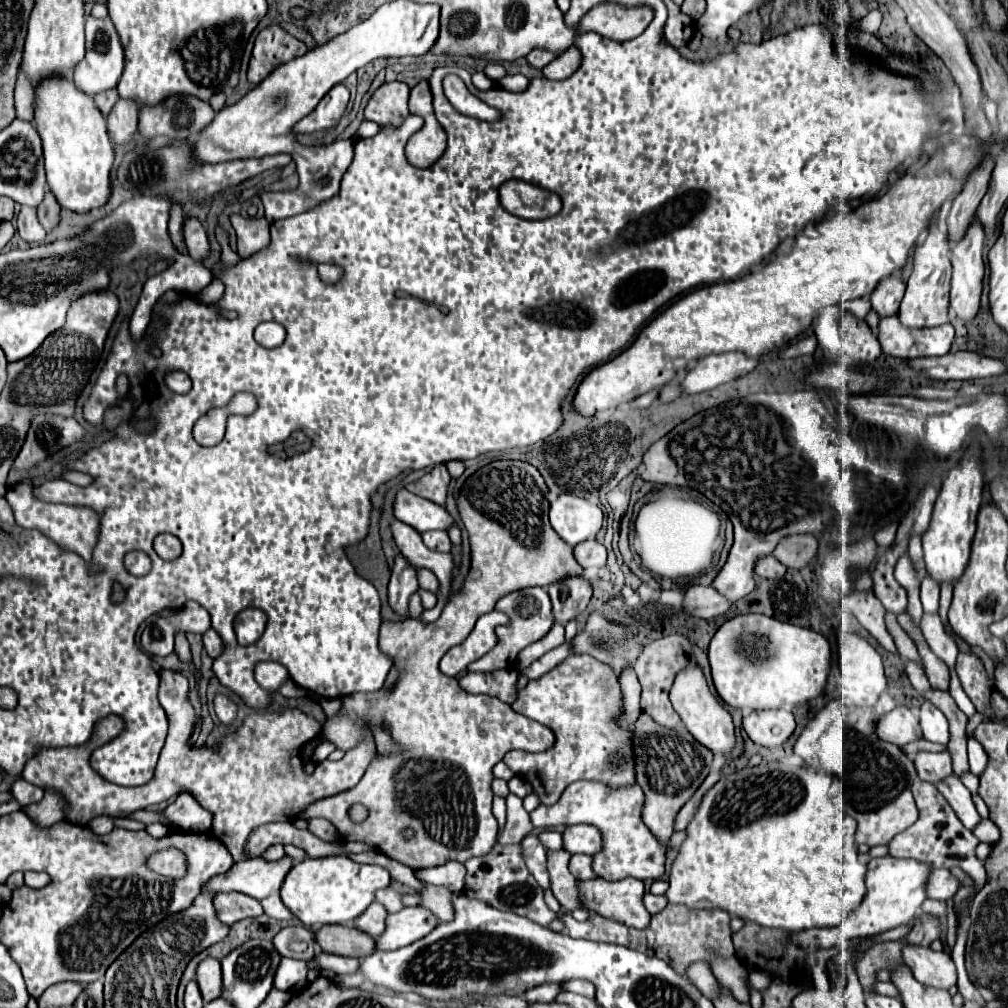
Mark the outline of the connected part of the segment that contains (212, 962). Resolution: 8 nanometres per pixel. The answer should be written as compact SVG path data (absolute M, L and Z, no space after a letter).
M207 957L205 961L199 963L197 967L197 983L203 995L203 1001L209 1003L217 997L221 997L221 963L217 959Z

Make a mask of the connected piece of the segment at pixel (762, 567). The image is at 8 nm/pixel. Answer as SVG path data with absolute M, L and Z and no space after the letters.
M767 555L767 557L759 559L755 573L759 577L765 577L765 579L781 579L781 575L787 573L787 567L783 563L779 563L773 555Z

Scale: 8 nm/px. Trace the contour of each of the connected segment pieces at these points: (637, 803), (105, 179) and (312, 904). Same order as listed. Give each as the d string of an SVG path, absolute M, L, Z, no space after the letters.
M577 781L571 783L561 799L555 805L539 805L533 815L531 823L533 827L557 827L557 825L577 825L577 823L589 823L601 829L603 833L603 851L593 855L593 871L597 877L603 877L607 881L619 881L625 877L635 879L659 879L665 871L665 847L655 839L655 835L645 827L641 819L645 795L639 785L625 787L625 789L609 789L603 783L597 781Z
M51 77L35 89L35 123L43 141L47 185L57 203L73 213L87 213L111 199L111 169L115 151L107 135L105 119L93 99L81 93L73 81Z
M345 855L303 859L287 873L281 887L281 899L289 907L289 911L309 929L319 929L313 925L329 923L347 925L375 901L375 891L387 887L389 881L391 877L387 869L379 865L355 863Z

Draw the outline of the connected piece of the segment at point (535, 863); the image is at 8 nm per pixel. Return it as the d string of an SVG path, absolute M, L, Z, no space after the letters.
M527 835L521 841L523 847L523 855L525 855L525 863L531 871L531 875L537 879L537 883L543 889L551 889L549 887L549 871L547 871L547 851L545 847L541 847L539 839L535 835Z

